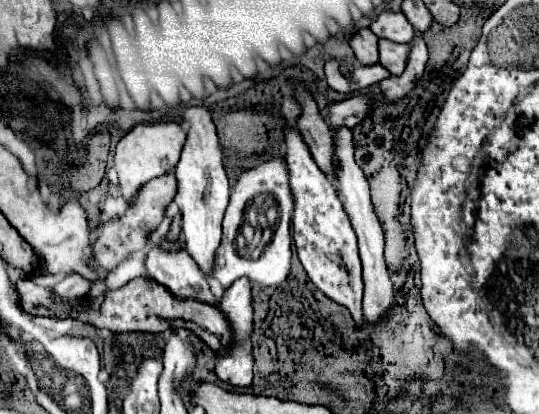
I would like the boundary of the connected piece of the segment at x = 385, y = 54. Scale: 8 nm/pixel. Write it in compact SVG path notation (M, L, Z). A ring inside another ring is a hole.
M385 38L379 40L379 62L391 72L391 74L401 74L407 62L409 46L407 44L397 44L397 42L387 42Z

